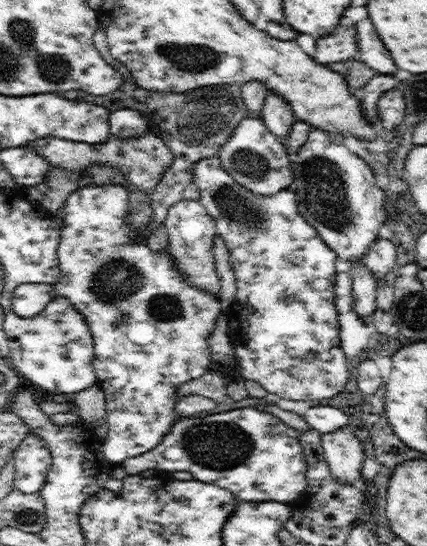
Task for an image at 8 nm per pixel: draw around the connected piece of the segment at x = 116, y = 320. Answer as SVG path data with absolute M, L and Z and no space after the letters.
M95 184L86 185L77 189L69 195L63 207L55 215L60 222L60 242L58 245L57 257L59 260L61 279L54 284L57 296L66 297L79 313L85 318L89 329L91 330L94 343L94 372L97 376L97 382L103 389L105 395L106 411L105 423L109 424L107 438L103 441L102 450L105 458L111 465L122 464L125 459L137 457L146 451L151 451L157 447L165 438L165 435L171 431L171 427L181 419L175 412L177 401L177 387L180 383L191 381L201 377L210 367L210 349L208 346L208 337L215 329L218 315L223 313L220 307L220 299L217 294L212 294L200 287L193 286L192 283L180 273L172 255L165 249L163 252L154 253L145 242L136 242L138 234L137 228L132 228L127 221L127 212L129 209L129 193L127 188L119 184Z

